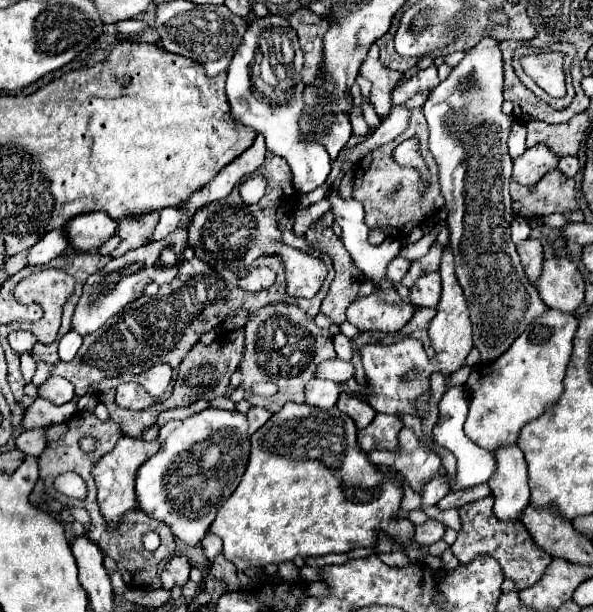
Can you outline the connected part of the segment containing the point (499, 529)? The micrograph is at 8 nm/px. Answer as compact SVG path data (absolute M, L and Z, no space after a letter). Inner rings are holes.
M493 495L459 507L459 515L461 515L461 529L457 541L451 545L451 551L461 565L471 563L475 557L485 553L491 555L501 565L505 577L517 579L517 583L521 583L521 589L527 589L529 585L537 583L537 579L541 579L545 567L551 563L551 557L541 547L537 547L537 543L531 539L525 527L501 523L493 515Z

